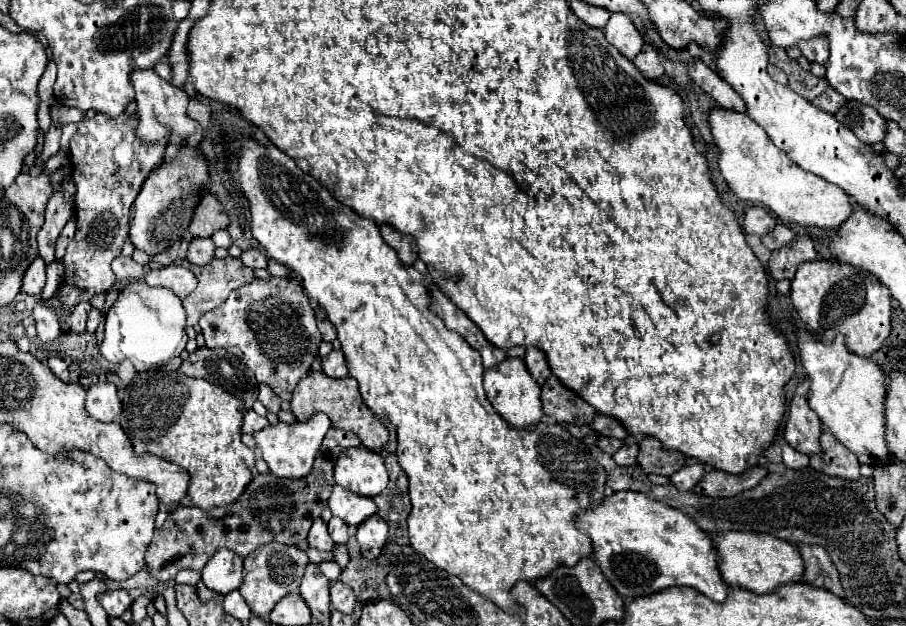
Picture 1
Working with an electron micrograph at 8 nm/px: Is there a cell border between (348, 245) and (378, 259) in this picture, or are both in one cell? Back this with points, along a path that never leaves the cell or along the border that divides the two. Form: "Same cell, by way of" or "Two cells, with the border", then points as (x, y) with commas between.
Same cell, by way of (373, 247)

